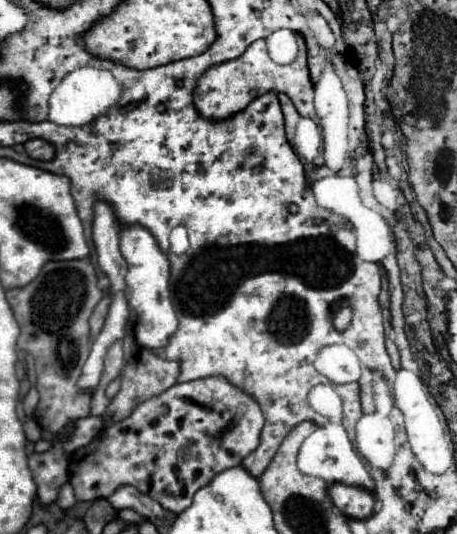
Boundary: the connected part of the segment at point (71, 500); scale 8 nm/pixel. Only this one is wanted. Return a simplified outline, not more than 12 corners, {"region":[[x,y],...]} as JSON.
{"region":[[70,482],[60,488],[58,502],[64,512],[76,504]]}

